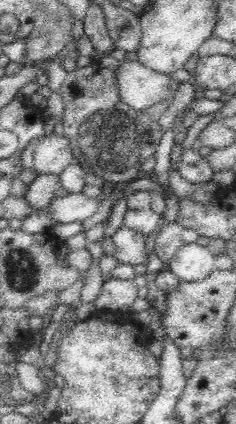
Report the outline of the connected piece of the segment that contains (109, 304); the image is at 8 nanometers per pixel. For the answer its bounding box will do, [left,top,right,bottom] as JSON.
[92,278,137,312]

